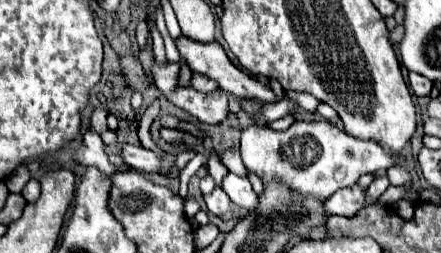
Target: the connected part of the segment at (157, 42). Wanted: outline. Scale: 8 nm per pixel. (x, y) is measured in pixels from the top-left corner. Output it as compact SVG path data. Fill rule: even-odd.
M154 25L151 27L151 34L153 38L153 52L156 59L156 62L161 65L167 61L166 54L165 54L165 45L163 38L158 31L157 27Z

